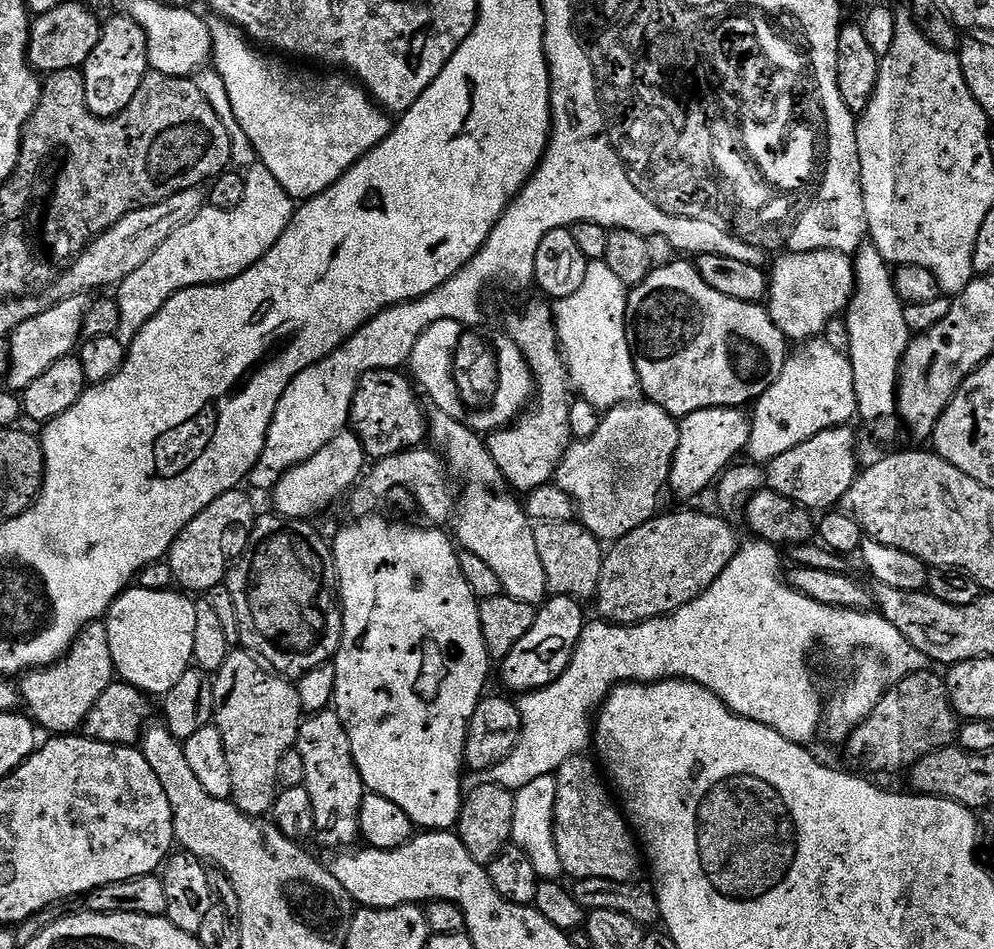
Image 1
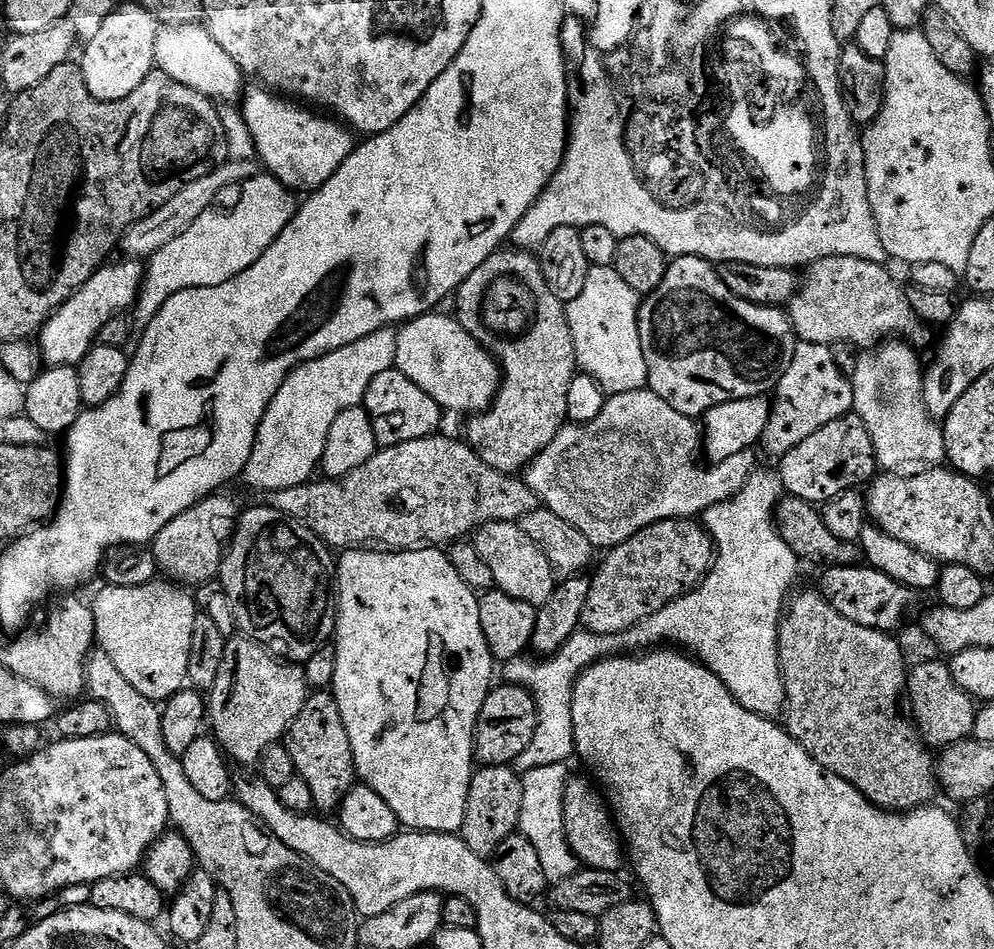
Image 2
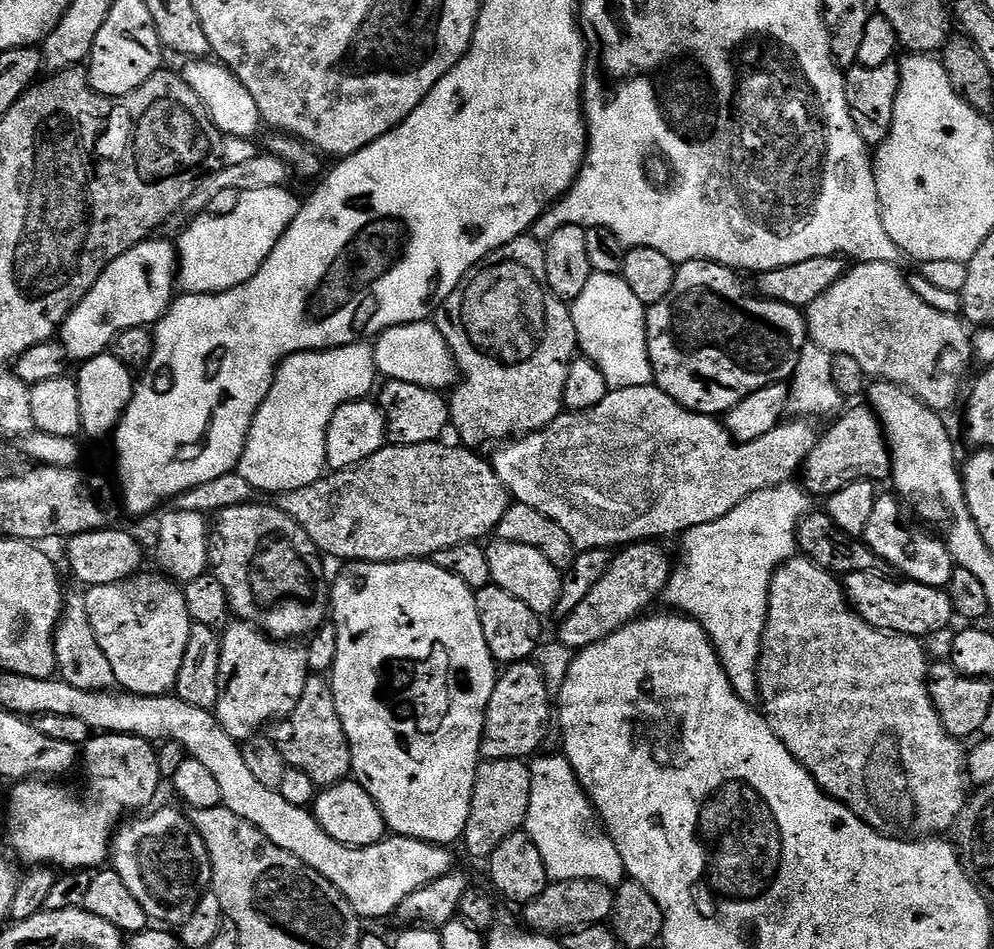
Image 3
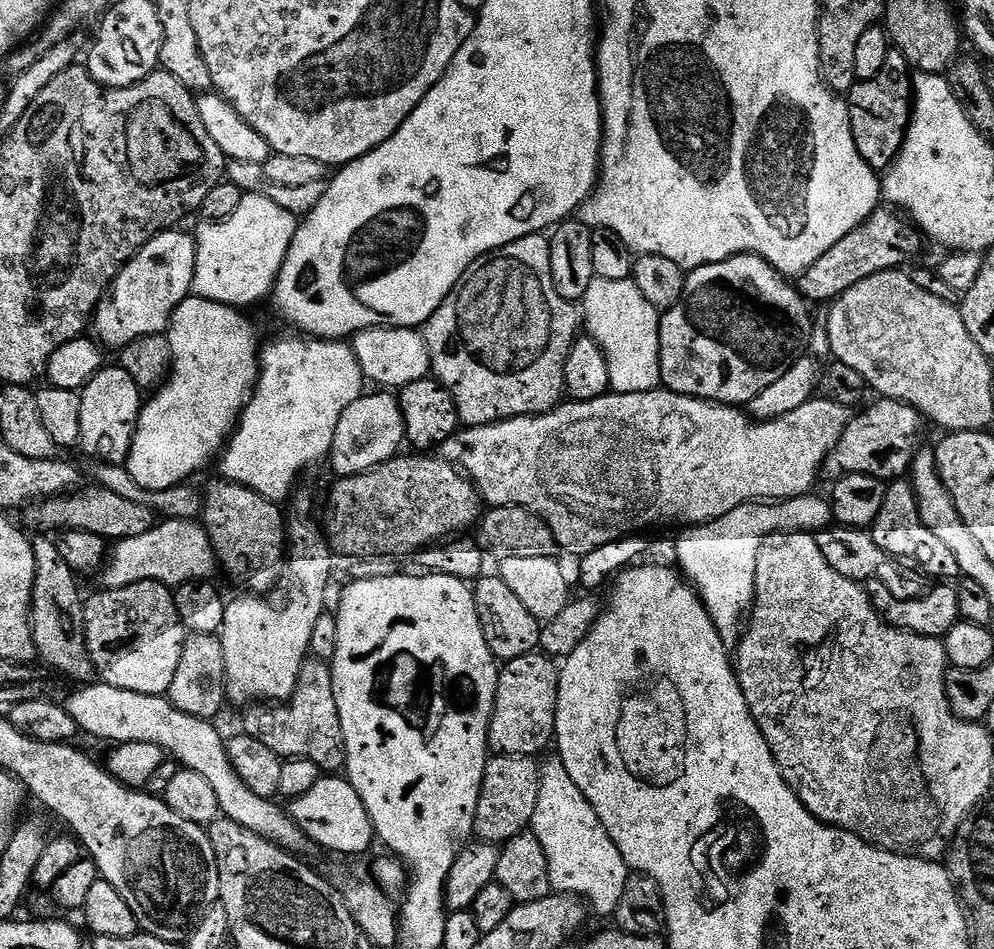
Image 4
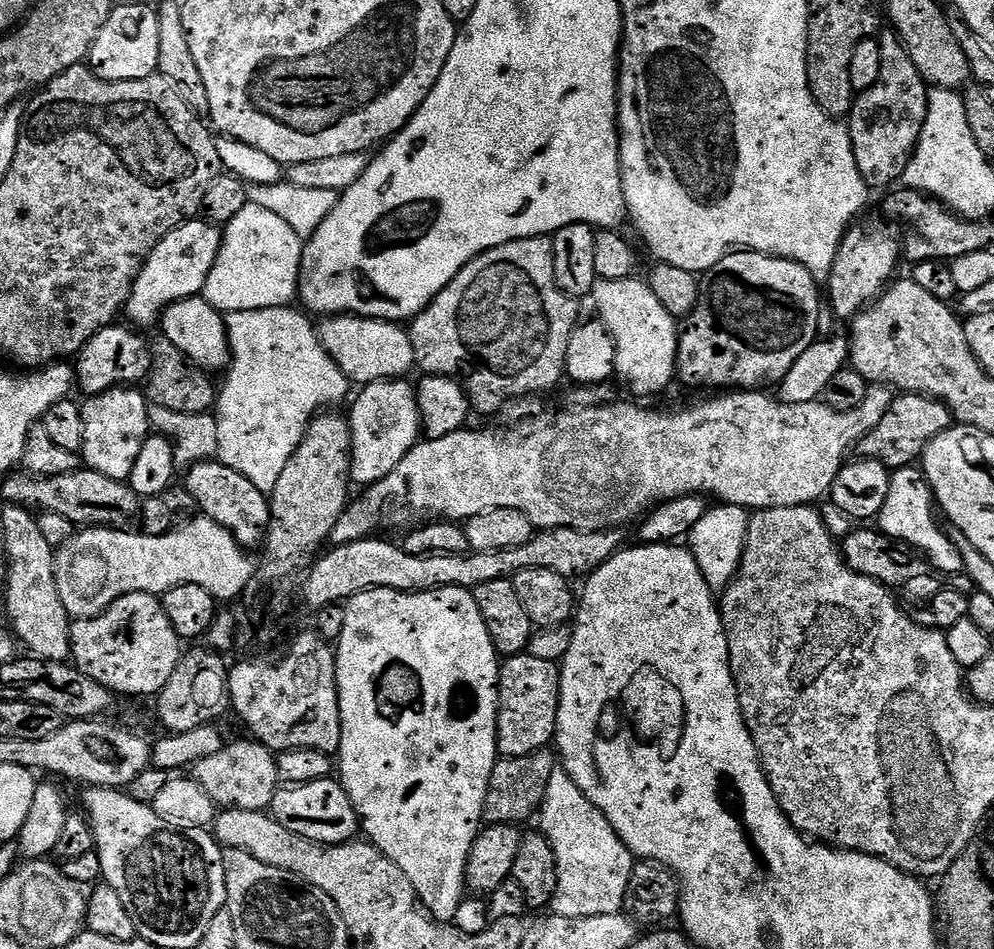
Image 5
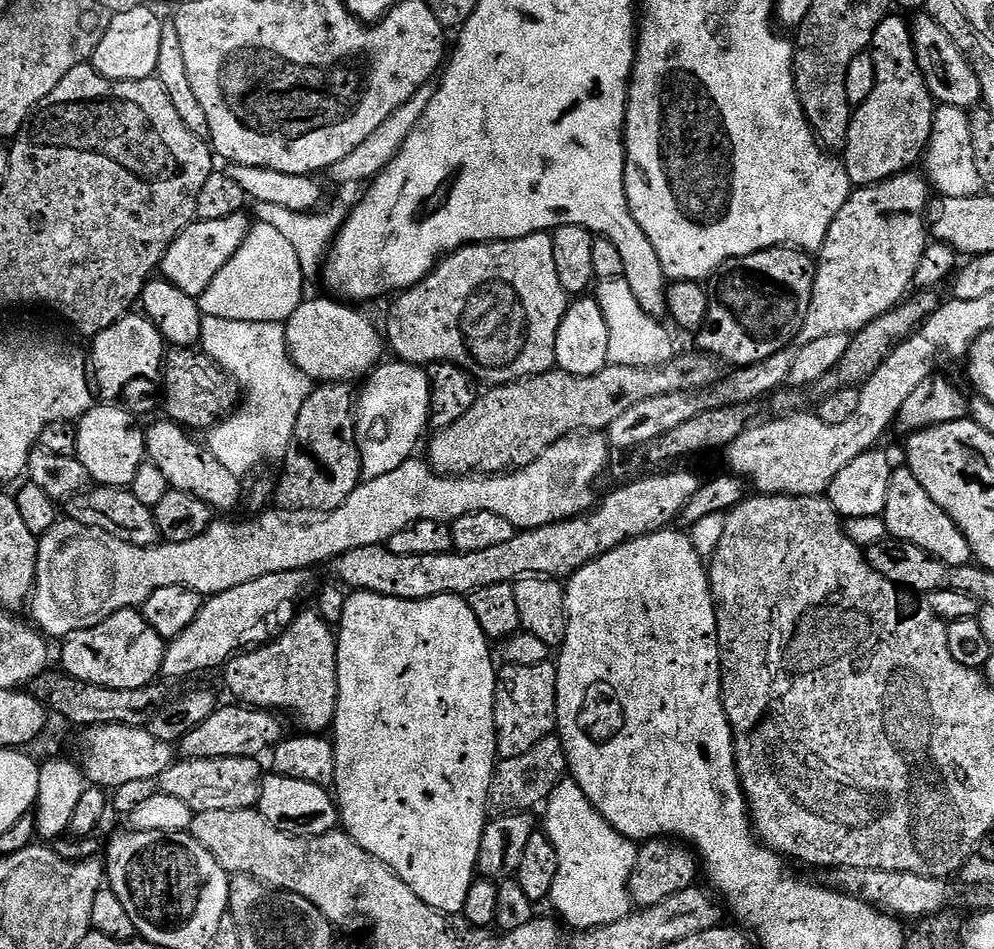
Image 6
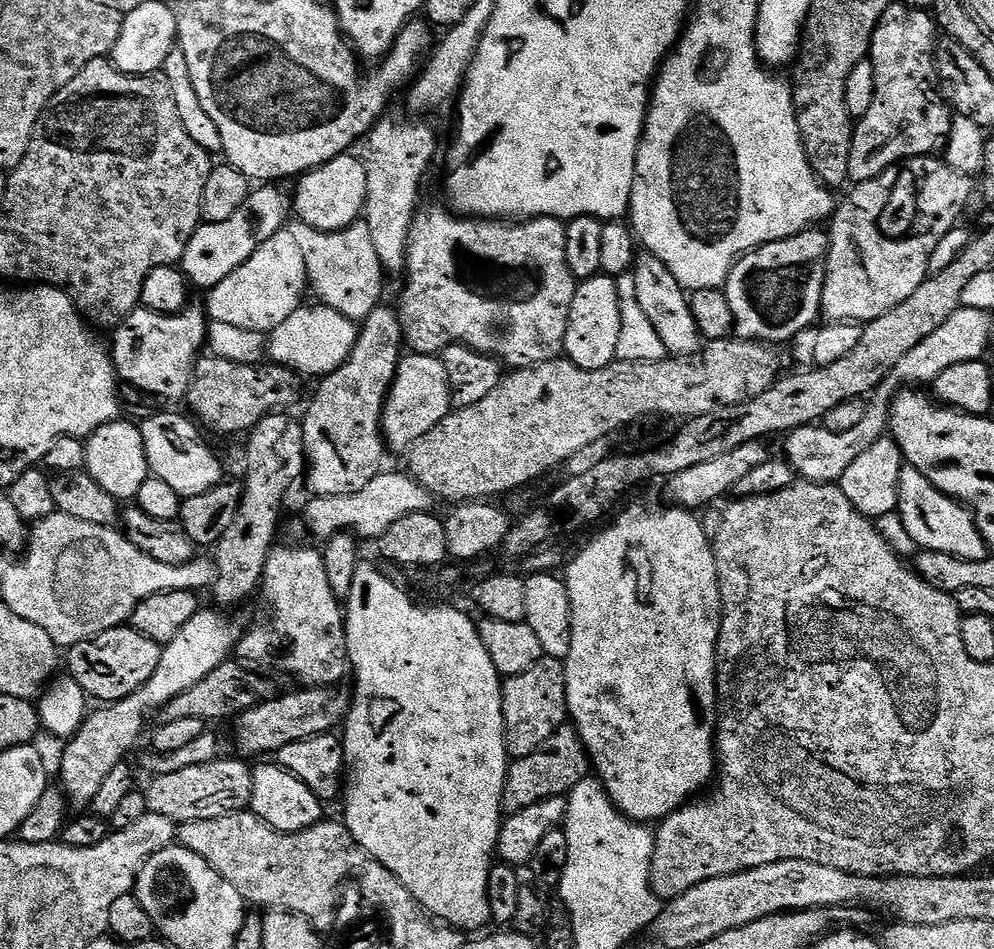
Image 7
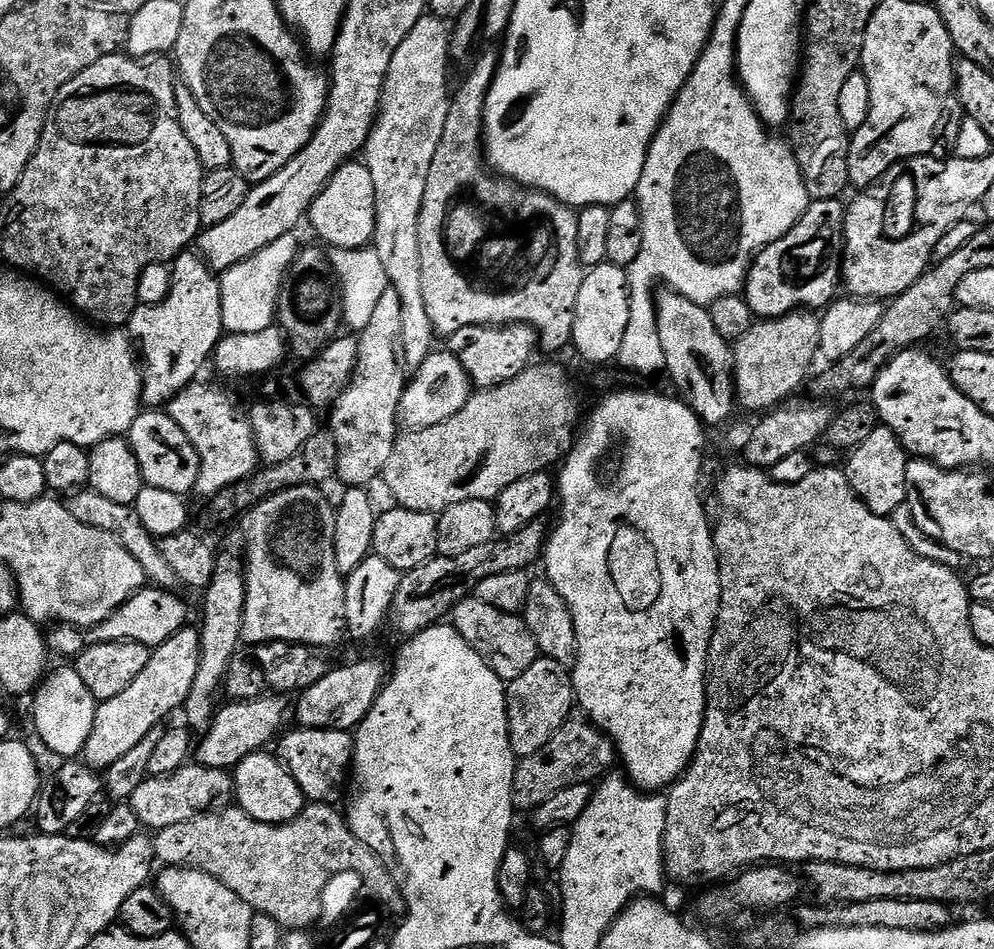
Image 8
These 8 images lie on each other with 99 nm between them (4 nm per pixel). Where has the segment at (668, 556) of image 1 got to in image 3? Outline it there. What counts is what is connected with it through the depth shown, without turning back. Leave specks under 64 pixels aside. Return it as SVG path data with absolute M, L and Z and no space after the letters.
M637 542L621 547L613 555L606 574L602 574L602 582L598 582L598 586L594 586L594 590L590 590L590 594L586 594L583 602L578 602L578 606L574 606L574 610L569 616L563 617L559 621L559 643L573 650L589 648L598 642L602 642L610 634L617 632L618 629L626 626L631 620L639 620L641 616L645 615L651 609L648 607L655 600L659 601L663 597L664 587L668 585L668 580L672 577L674 569L673 561L668 561L667 554L658 545L659 543L656 542Z

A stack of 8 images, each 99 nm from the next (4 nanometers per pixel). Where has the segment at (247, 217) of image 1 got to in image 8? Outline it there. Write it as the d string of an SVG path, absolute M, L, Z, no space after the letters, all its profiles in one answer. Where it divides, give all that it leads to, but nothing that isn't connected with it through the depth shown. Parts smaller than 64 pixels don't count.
M289 234L278 238L278 242L270 242L270 246L258 250L258 254L246 258L238 266L228 268L219 277L225 333L258 334L273 327L280 287L288 267L292 265L296 253L302 247L301 241L296 241L296 238L295 235Z

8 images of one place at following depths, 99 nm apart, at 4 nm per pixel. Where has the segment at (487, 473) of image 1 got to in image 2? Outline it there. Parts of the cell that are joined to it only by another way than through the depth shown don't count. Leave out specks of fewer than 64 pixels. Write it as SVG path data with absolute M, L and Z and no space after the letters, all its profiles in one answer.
M519 523L484 524L476 529L470 542L494 573L496 588L510 594L510 598L518 598L518 602L530 602L530 606L538 610L548 601L550 594L554 594L558 577L550 562L546 562L546 554L538 550L534 541L520 529Z

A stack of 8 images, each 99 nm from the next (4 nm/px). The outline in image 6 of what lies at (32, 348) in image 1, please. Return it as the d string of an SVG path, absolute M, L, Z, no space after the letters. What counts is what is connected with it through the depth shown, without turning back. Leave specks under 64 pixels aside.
M239 212L230 218L197 219L186 231L181 232L165 254L159 266L163 279L177 284L186 294L199 298L208 289L210 282L214 282L218 270L222 270L222 266L234 258L244 240L248 239L250 220L246 217L244 212Z

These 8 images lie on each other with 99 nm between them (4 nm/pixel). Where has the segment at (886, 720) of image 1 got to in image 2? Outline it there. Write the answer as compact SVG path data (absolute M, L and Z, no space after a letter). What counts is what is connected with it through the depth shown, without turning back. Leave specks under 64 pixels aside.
M942 659L928 660L911 669L908 674L906 704L912 707L910 719L916 726L920 739L932 750L943 750L969 739L974 730L974 718L978 707L966 690L954 682L947 663Z

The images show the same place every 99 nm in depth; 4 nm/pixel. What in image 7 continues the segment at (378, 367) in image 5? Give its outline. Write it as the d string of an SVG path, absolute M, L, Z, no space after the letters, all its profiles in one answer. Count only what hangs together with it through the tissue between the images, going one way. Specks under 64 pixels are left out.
M315 306L297 308L282 326L272 329L266 344L266 352L275 363L283 364L297 374L305 372L308 376L323 378L338 370L348 360L356 346L358 337L357 321L344 317L332 308Z

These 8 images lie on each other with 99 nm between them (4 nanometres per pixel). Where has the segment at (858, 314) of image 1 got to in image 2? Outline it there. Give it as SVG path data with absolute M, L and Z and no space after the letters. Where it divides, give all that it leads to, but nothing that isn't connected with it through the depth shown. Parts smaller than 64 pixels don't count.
M892 338L879 346L865 351L859 357L857 369L850 378L853 388L852 412L866 422L866 430L870 430L870 442L874 442L874 454L877 465L885 473L896 474L908 470L911 464L916 466L940 466L946 460L946 442L944 429L926 410L924 401L924 372L917 351L913 345L900 338Z

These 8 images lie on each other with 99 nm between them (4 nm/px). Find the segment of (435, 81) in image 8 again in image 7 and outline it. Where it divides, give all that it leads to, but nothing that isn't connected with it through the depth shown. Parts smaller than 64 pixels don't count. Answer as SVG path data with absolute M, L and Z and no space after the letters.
M381 119L366 137L366 145L372 153L366 157L368 200L362 216L368 221L370 238L381 266L385 273L392 274L403 273L408 262L408 239L412 220L418 211L420 183L436 156L436 136L424 122L388 119Z

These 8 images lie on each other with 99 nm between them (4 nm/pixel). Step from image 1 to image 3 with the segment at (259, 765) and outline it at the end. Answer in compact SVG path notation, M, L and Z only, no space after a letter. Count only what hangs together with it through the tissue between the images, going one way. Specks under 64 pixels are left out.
M229 623L220 641L220 693L214 709L216 720L238 742L257 735L267 720L279 721L290 715L302 690L306 690L308 650L288 642L277 642L250 624Z

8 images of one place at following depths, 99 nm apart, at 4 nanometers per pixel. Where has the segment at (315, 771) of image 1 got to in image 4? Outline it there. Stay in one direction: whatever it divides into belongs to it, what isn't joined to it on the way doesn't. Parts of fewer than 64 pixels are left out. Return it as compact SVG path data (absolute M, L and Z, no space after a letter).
M315 658L305 660L298 686L289 700L275 706L252 706L244 716L243 735L258 738L284 760L306 758L318 766L321 773L336 774L345 767L346 746L342 722L338 718L338 702L334 702L334 682L331 667Z

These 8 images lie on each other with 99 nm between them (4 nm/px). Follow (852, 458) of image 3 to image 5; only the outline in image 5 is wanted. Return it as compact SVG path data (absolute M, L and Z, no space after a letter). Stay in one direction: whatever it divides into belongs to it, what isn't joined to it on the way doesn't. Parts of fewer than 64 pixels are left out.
M900 394L895 397L882 422L874 426L860 439L858 452L865 460L882 462L889 470L915 465L924 455L924 451L938 438L938 434L949 431L954 419L944 401L934 400L931 396Z

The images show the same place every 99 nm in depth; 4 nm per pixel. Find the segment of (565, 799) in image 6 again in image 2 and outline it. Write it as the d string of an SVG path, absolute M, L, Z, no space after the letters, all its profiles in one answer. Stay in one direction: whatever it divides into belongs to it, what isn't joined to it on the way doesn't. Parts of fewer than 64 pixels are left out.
M568 764L538 766L538 770L530 770L522 776L522 814L518 832L530 838L549 885L562 882L562 878L570 878L570 874L578 871L578 861L568 846L564 829L564 795L570 779L568 770Z

